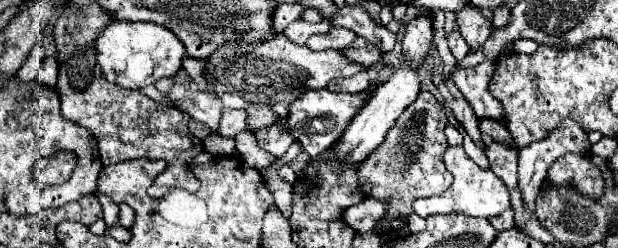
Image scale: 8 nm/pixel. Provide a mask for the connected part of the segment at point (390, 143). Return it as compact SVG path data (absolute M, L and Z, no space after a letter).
M420 92L418 100L414 104L410 104L410 108L406 108L406 112L402 112L402 116L398 118L398 124L394 124L394 128L390 128L390 132L386 134L386 140L362 162L362 172L358 172L358 174L362 176L362 184L366 184L366 192L370 192L370 196L374 196L378 200L390 200L390 208L384 218L386 230L392 230L400 222L406 222L406 218L412 214L412 202L416 198L436 194L434 186L446 186L446 188L450 186L452 176L446 170L446 166L442 164L442 152L448 148L446 136L444 136L446 124L448 124L448 118L446 118L444 106L434 98L434 94Z

